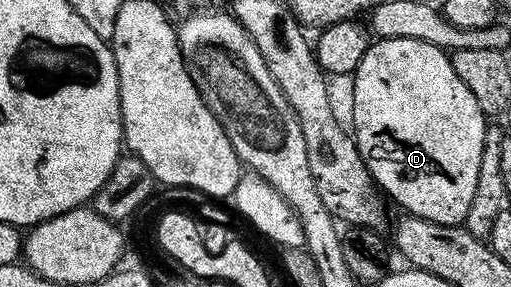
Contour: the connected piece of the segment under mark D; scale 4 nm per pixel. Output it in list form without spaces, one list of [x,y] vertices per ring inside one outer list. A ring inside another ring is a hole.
[[[379,38],[368,43],[367,53],[361,58],[351,82],[352,125],[350,124],[350,127],[353,129],[357,150],[365,166],[371,171],[372,180],[388,197],[391,195],[403,207],[404,213],[438,224],[462,225],[469,214],[469,202],[473,202],[473,194],[477,190],[477,170],[481,170],[481,150],[485,146],[489,120],[483,115],[477,98],[473,98],[473,90],[469,90],[469,86],[465,86],[465,82],[457,78],[457,70],[453,70],[450,55],[444,49],[433,46],[429,42],[421,42],[417,38],[389,38],[388,40]]]

